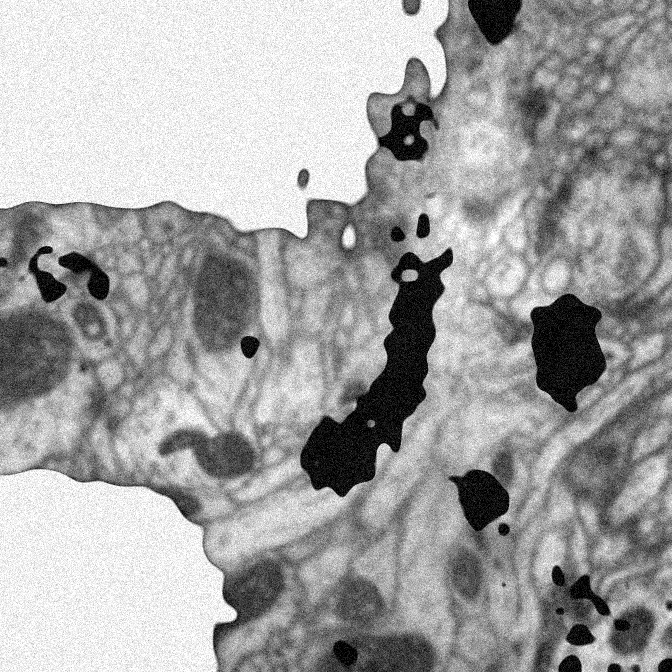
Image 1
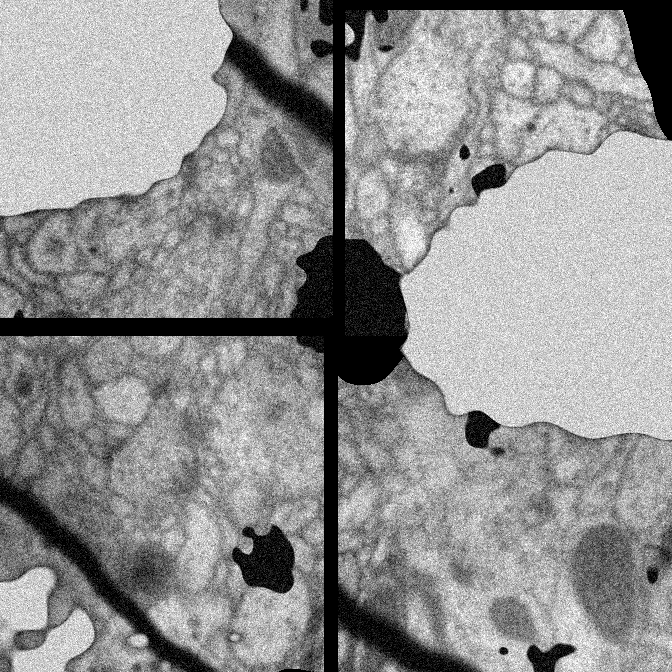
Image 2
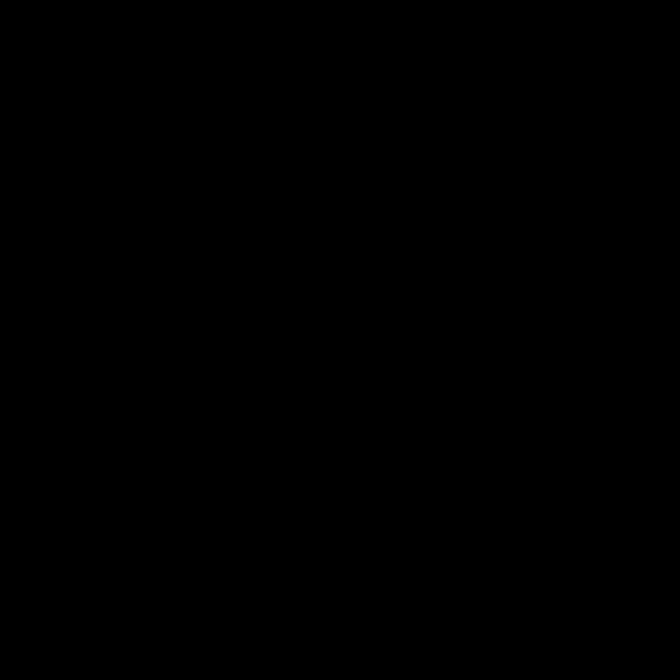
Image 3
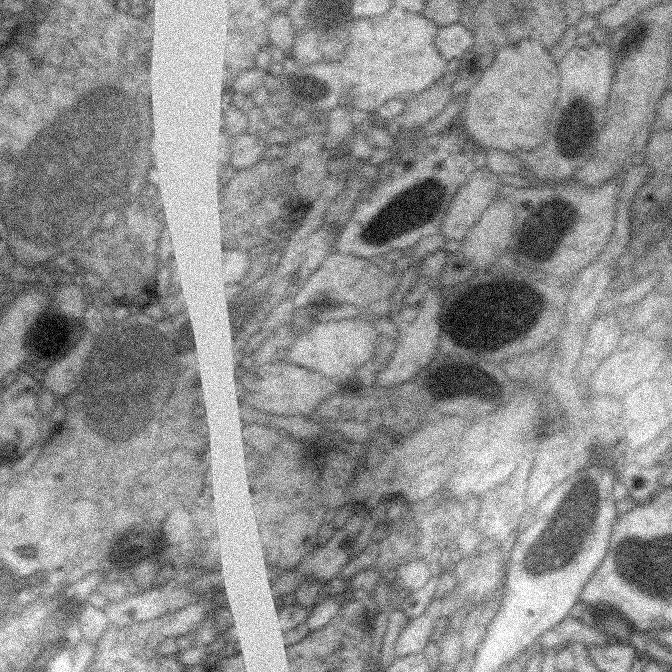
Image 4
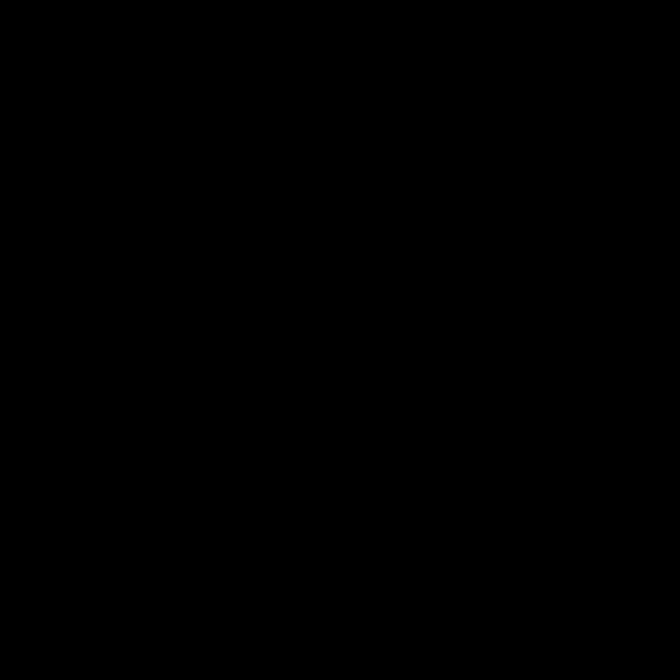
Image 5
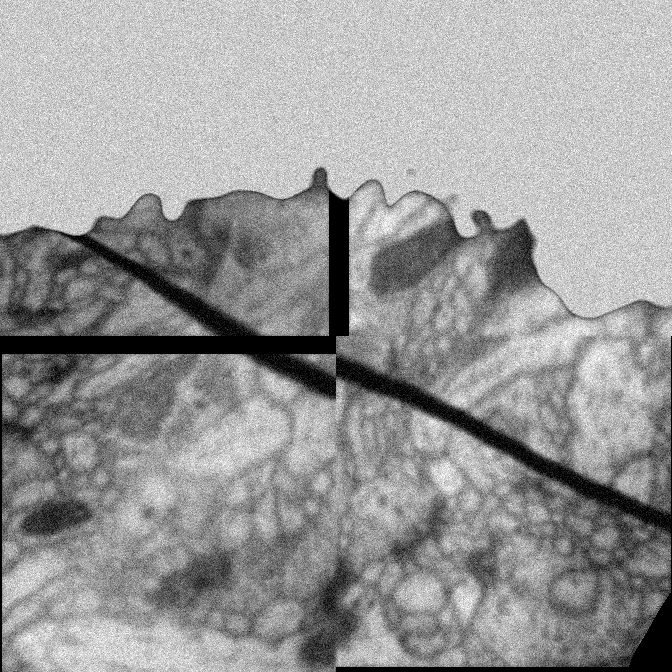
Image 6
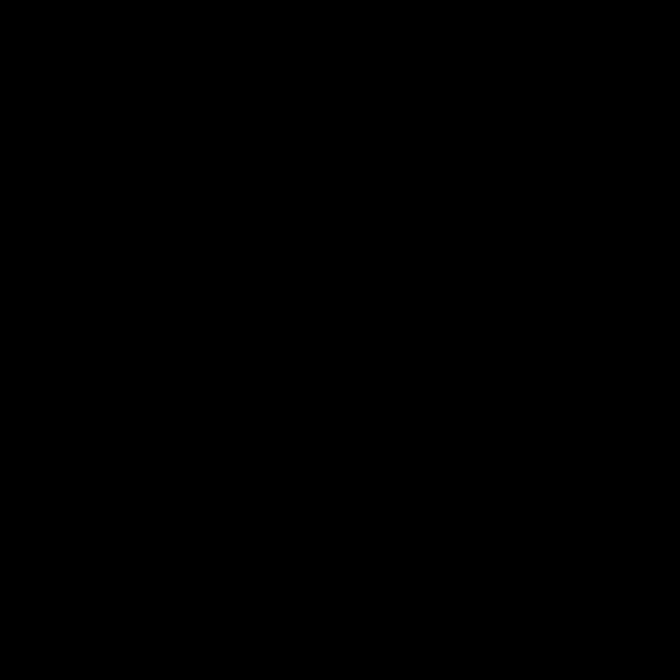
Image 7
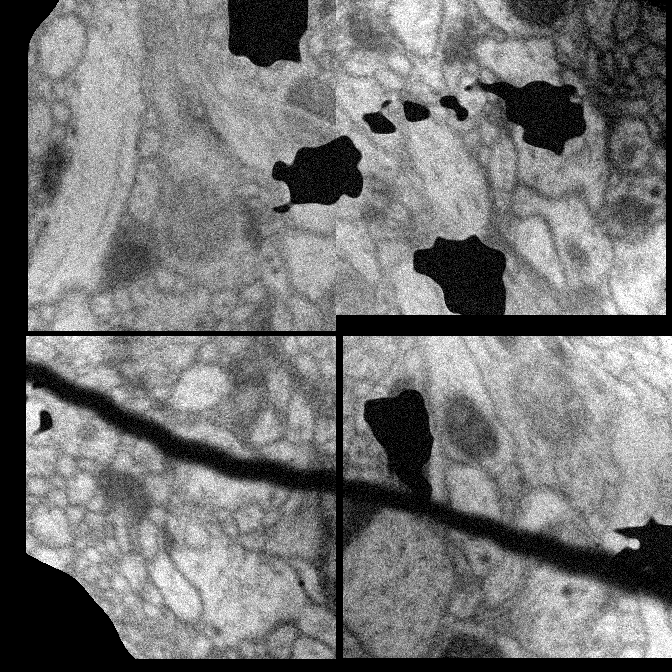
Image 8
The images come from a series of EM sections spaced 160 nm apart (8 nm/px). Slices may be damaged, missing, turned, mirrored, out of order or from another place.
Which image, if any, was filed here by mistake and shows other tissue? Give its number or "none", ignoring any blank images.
none

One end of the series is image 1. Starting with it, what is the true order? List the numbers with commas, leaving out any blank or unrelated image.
1, 4, 2, 8, 6

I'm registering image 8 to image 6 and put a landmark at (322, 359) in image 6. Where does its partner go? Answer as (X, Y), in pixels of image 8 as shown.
(367, 294)

